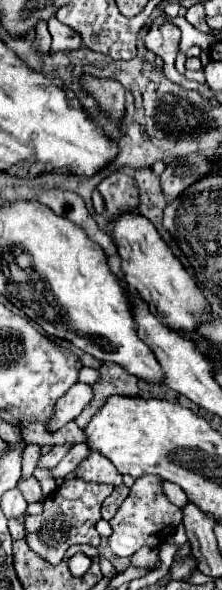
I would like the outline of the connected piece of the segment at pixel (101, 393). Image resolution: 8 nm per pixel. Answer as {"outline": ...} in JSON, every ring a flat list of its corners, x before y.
{"outline":[[103,363,101,371,101,381,93,385,93,399,83,409,83,413,75,419,75,423,85,429,89,419,95,415,95,411,105,403,109,395,139,395,137,391,137,377,129,375,121,365,115,363]]}

